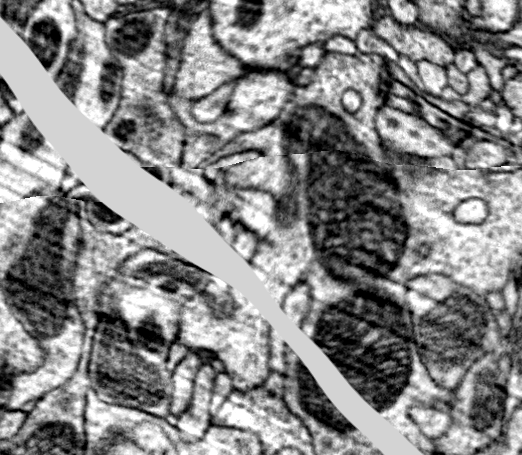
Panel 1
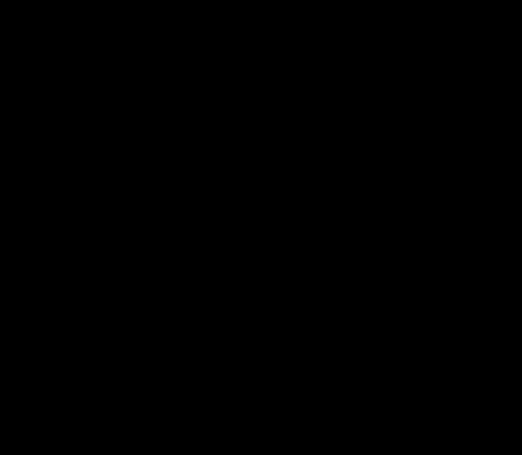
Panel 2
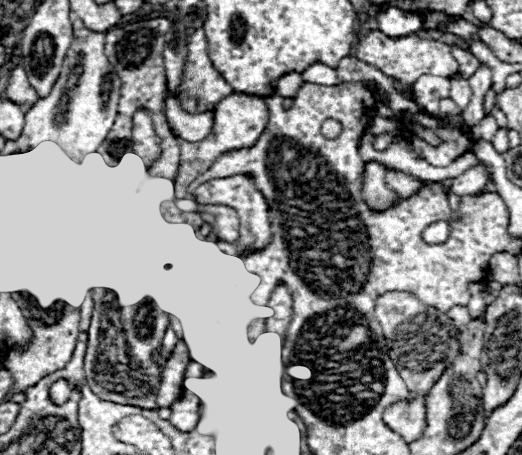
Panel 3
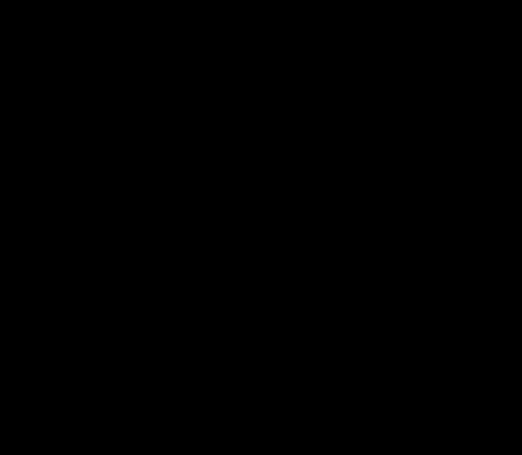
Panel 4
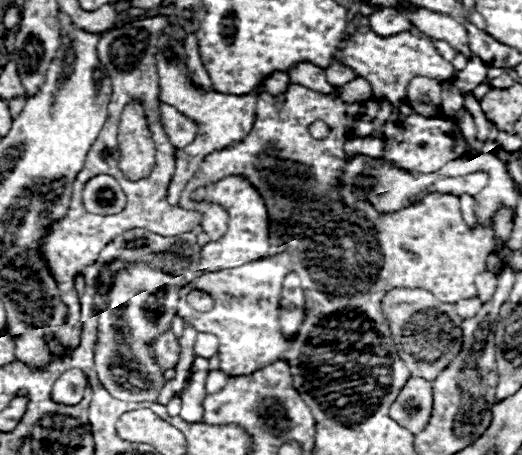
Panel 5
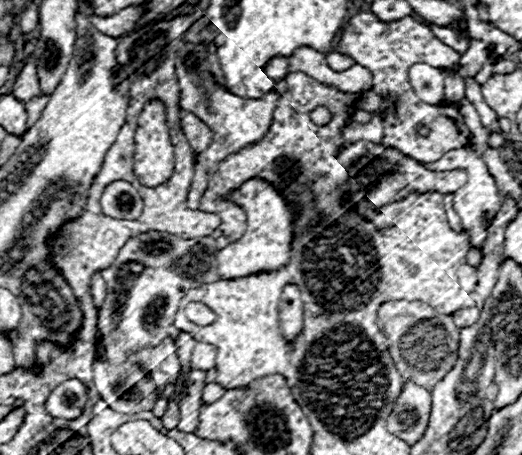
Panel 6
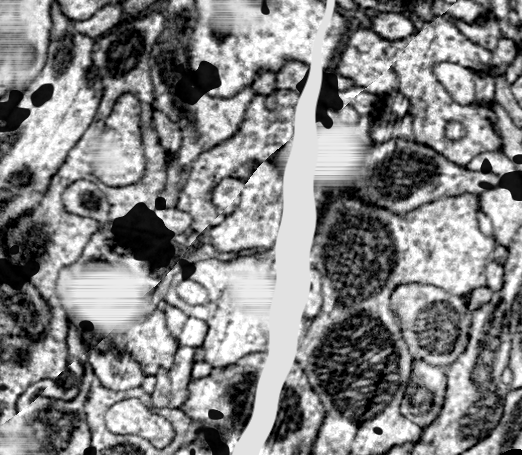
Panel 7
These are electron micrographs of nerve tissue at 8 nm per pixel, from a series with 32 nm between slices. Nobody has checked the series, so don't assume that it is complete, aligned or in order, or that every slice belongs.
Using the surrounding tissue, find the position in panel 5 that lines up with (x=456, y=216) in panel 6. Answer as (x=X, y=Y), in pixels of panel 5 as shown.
(x=474, y=220)

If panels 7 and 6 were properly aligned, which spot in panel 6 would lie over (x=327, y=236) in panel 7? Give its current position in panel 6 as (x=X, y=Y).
(x=306, y=250)

